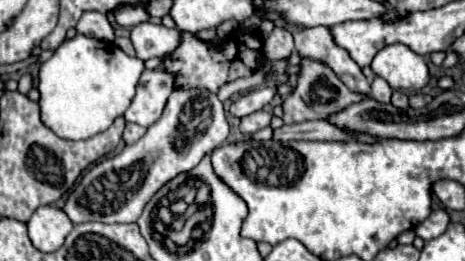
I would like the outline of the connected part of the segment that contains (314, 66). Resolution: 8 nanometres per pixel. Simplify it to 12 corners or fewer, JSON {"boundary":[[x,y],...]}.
{"boundary":[[302,59],[284,123],[328,119],[368,95],[320,61]]}

